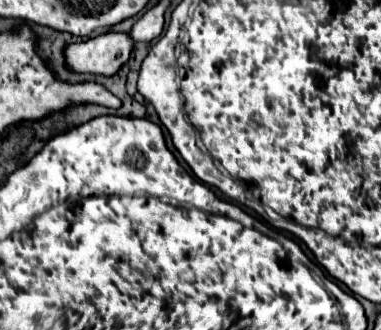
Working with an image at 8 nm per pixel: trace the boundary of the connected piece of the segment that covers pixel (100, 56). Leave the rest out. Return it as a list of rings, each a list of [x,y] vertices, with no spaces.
[[[105,32],[81,44],[71,44],[65,52],[67,66],[75,72],[113,76],[129,60],[133,40],[125,32]]]

